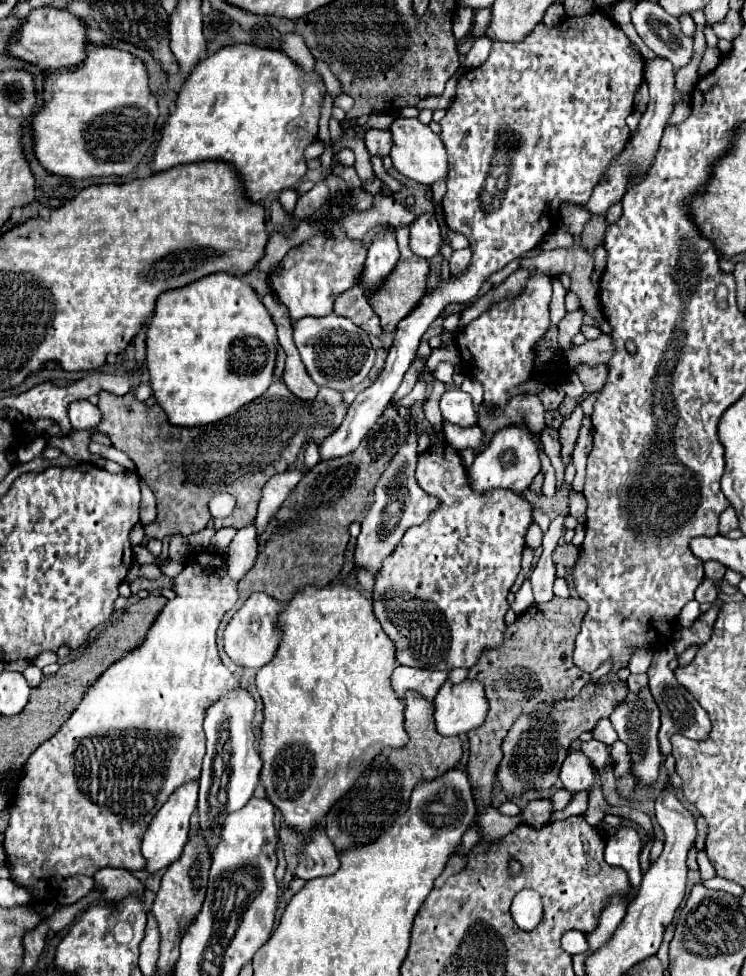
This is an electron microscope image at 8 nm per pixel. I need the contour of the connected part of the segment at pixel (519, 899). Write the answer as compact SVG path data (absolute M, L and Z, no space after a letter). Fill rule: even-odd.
M520 890L514 896L512 902L512 918L516 920L516 924L524 930L532 930L538 922L540 922L540 914L542 914L542 902L540 896L532 890Z

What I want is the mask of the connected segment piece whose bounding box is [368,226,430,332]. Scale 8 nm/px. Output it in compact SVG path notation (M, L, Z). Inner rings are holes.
M400 226L396 228L396 240L400 246L400 262L396 266L396 272L392 272L392 278L388 278L388 284L384 284L384 290L376 290L376 294L368 294L370 304L374 312L380 316L382 328L386 332L392 332L400 320L404 320L418 304L420 298L424 298L426 288L428 288L428 272L430 272L430 262L416 256L410 250L410 226Z

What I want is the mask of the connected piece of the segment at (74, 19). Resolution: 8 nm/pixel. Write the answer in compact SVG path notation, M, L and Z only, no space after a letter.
M42 6L30 12L24 24L18 28L18 34L12 36L8 52L26 62L38 64L42 70L50 72L56 68L68 68L82 64L86 60L86 22L68 10L60 10L54 6Z

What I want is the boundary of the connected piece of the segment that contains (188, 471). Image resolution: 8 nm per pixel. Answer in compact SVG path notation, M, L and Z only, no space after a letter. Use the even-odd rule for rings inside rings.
M282 380L272 382L268 392L250 404L242 406L236 414L216 422L206 424L198 428L186 428L186 426L174 426L168 422L164 410L154 404L146 406L134 396L134 390L130 390L124 396L116 396L112 392L102 390L100 402L98 402L104 422L100 424L100 432L106 432L114 444L114 448L122 450L134 464L140 480L152 488L156 500L158 500L158 518L152 524L144 524L144 532L148 538L164 538L172 534L190 536L208 526L212 520L212 514L208 510L208 502L216 492L228 492L236 498L234 512L226 518L226 526L232 528L244 528L254 522L256 508L260 500L262 486L276 474L286 472L298 458L298 452L304 444L314 440L320 444L326 440L344 420L346 406L342 404L342 394L336 390L320 388L318 396L314 400L300 400L290 390L286 390Z

